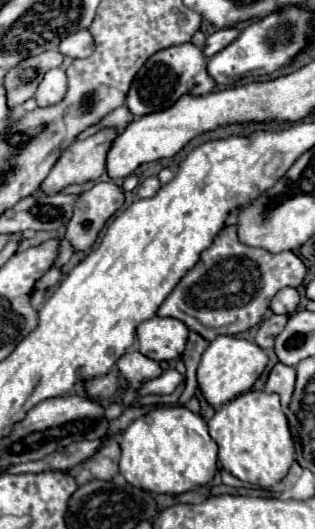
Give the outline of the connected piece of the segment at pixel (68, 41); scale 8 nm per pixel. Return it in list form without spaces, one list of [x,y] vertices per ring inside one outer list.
[[[78,30],[60,42],[60,52],[70,58],[88,58],[94,50],[94,40],[88,30]]]

